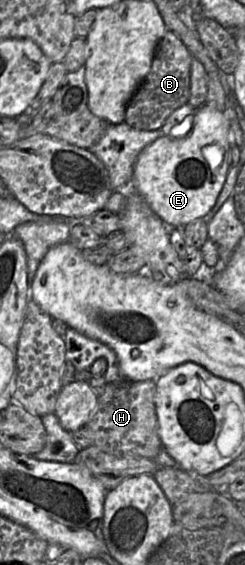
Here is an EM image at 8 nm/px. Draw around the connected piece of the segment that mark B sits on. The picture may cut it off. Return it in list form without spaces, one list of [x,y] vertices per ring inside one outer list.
[[[167,28],[157,46],[150,71],[126,107],[124,122],[137,130],[156,130],[174,110],[187,104],[190,95],[191,61],[192,55],[187,47]]]

